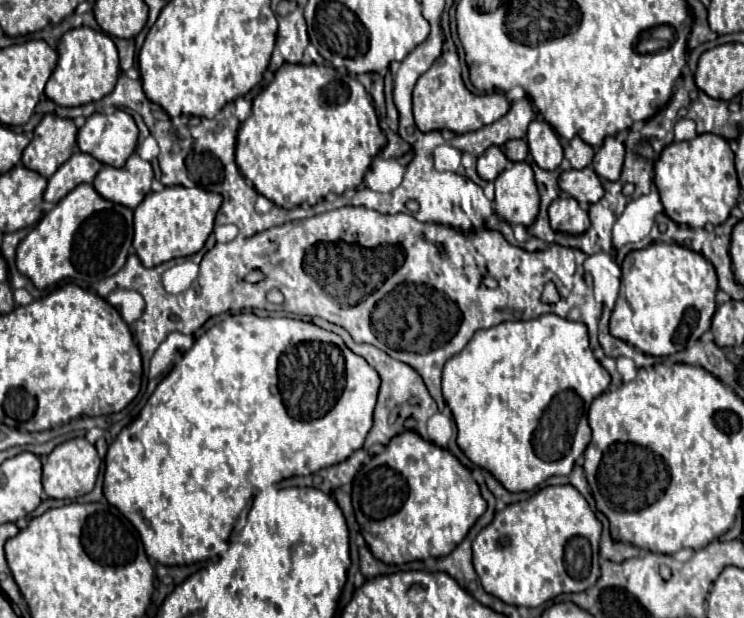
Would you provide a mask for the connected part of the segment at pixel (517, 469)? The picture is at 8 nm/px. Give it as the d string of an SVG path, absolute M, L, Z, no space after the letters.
M542 314L528 322L502 322L478 330L466 348L446 362L442 376L444 400L458 426L458 446L474 464L486 468L510 492L528 492L550 476L566 476L572 472L574 462L590 442L588 408L608 384L610 374L594 358L586 326L556 314Z

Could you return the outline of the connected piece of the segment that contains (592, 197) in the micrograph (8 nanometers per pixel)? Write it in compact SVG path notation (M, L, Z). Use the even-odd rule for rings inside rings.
M586 166L582 170L572 168L562 172L558 178L558 184L566 194L574 196L584 208L598 202L604 196L602 182L592 166Z

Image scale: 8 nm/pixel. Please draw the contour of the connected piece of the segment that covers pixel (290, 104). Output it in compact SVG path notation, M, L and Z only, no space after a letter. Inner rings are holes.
M282 64L274 74L274 82L254 98L252 116L240 124L236 164L258 194L288 210L302 202L316 204L330 192L344 194L354 190L384 144L386 136L380 130L372 98L354 76L340 74L330 66Z

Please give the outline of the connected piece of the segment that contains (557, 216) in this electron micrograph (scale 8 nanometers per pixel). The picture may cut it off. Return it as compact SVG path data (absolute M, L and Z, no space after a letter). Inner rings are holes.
M556 198L550 208L550 226L554 232L568 232L568 234L582 234L590 226L588 212L580 208L574 198Z

